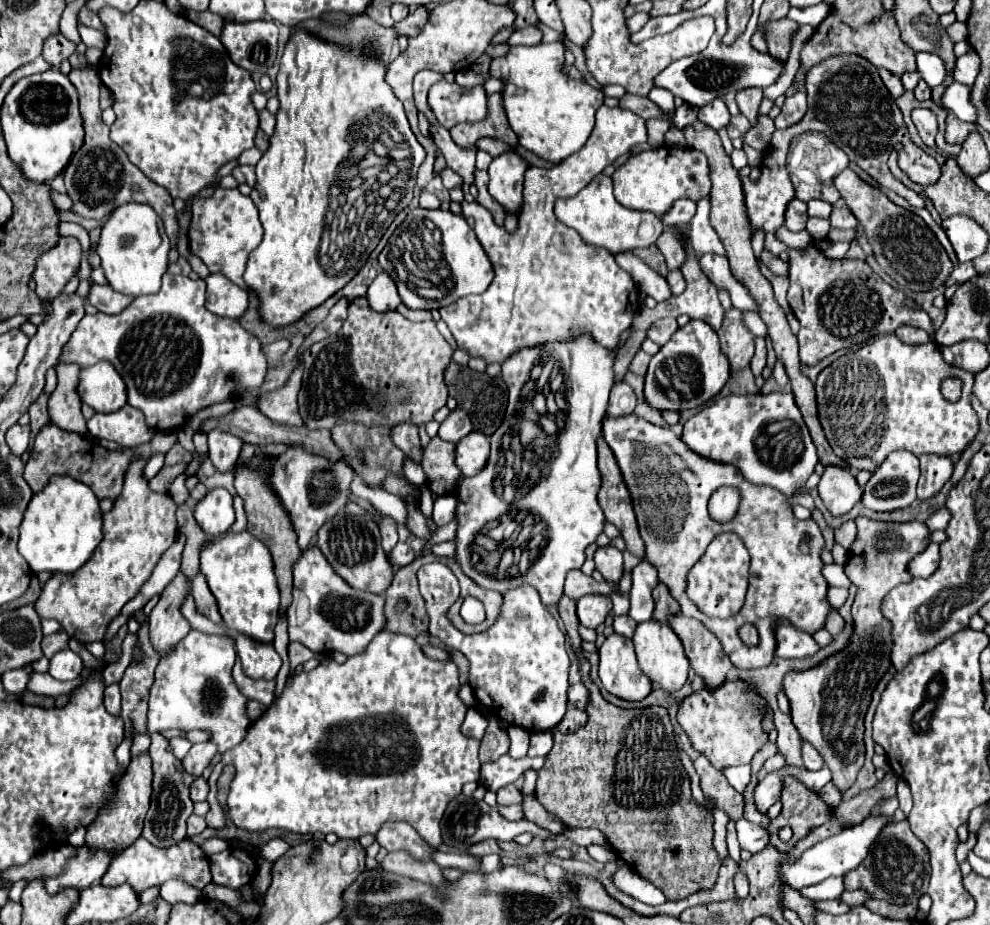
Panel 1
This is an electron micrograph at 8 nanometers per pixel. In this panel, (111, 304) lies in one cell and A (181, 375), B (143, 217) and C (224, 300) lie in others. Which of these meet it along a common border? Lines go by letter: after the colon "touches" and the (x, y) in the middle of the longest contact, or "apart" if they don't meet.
A: touches (117, 312)
B: touches (119, 292)
C: apart

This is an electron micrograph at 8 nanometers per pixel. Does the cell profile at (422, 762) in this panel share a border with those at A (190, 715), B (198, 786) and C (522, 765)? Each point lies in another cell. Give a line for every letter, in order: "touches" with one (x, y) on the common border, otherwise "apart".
A: touches (241, 742)
B: touches (209, 789)
C: touches (479, 772)

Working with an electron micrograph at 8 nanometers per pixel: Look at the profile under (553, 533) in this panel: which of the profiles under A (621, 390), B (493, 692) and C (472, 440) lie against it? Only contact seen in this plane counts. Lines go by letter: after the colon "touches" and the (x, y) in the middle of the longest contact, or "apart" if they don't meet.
A: touches (608, 398)
B: touches (530, 586)
C: touches (486, 461)

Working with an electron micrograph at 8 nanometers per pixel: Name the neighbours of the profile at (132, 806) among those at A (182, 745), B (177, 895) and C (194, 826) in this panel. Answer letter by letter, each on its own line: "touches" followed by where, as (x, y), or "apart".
A: apart
B: apart
C: apart

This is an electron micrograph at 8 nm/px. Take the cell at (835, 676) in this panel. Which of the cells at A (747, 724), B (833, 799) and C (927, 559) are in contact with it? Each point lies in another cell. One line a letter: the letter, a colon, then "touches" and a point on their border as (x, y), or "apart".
A: apart
B: touches (836, 787)
C: touches (912, 558)

